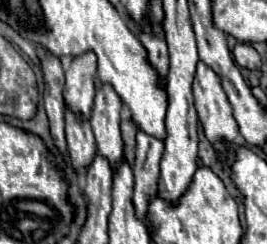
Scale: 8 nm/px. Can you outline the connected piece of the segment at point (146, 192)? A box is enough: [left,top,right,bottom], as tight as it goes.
[133,131,163,219]

